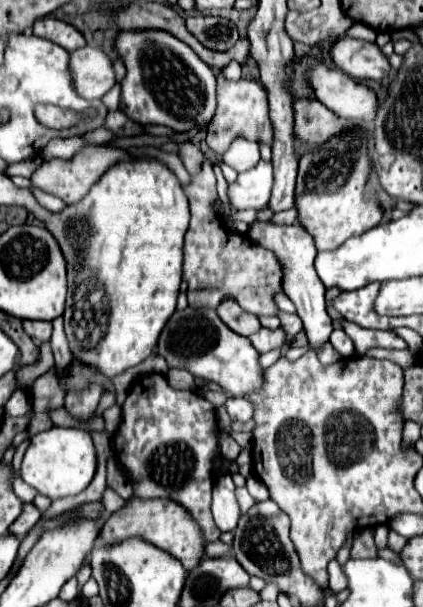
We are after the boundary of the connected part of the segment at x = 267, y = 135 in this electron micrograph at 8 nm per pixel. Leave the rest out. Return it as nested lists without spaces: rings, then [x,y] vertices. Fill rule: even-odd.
[[[217,77],[217,111],[207,127],[207,145],[215,153],[223,155],[237,135],[243,135],[249,141],[263,141],[263,143],[271,145],[273,125],[269,121],[267,93],[265,93],[263,85],[259,85],[255,81],[247,81],[247,79],[227,81],[227,79]]]

